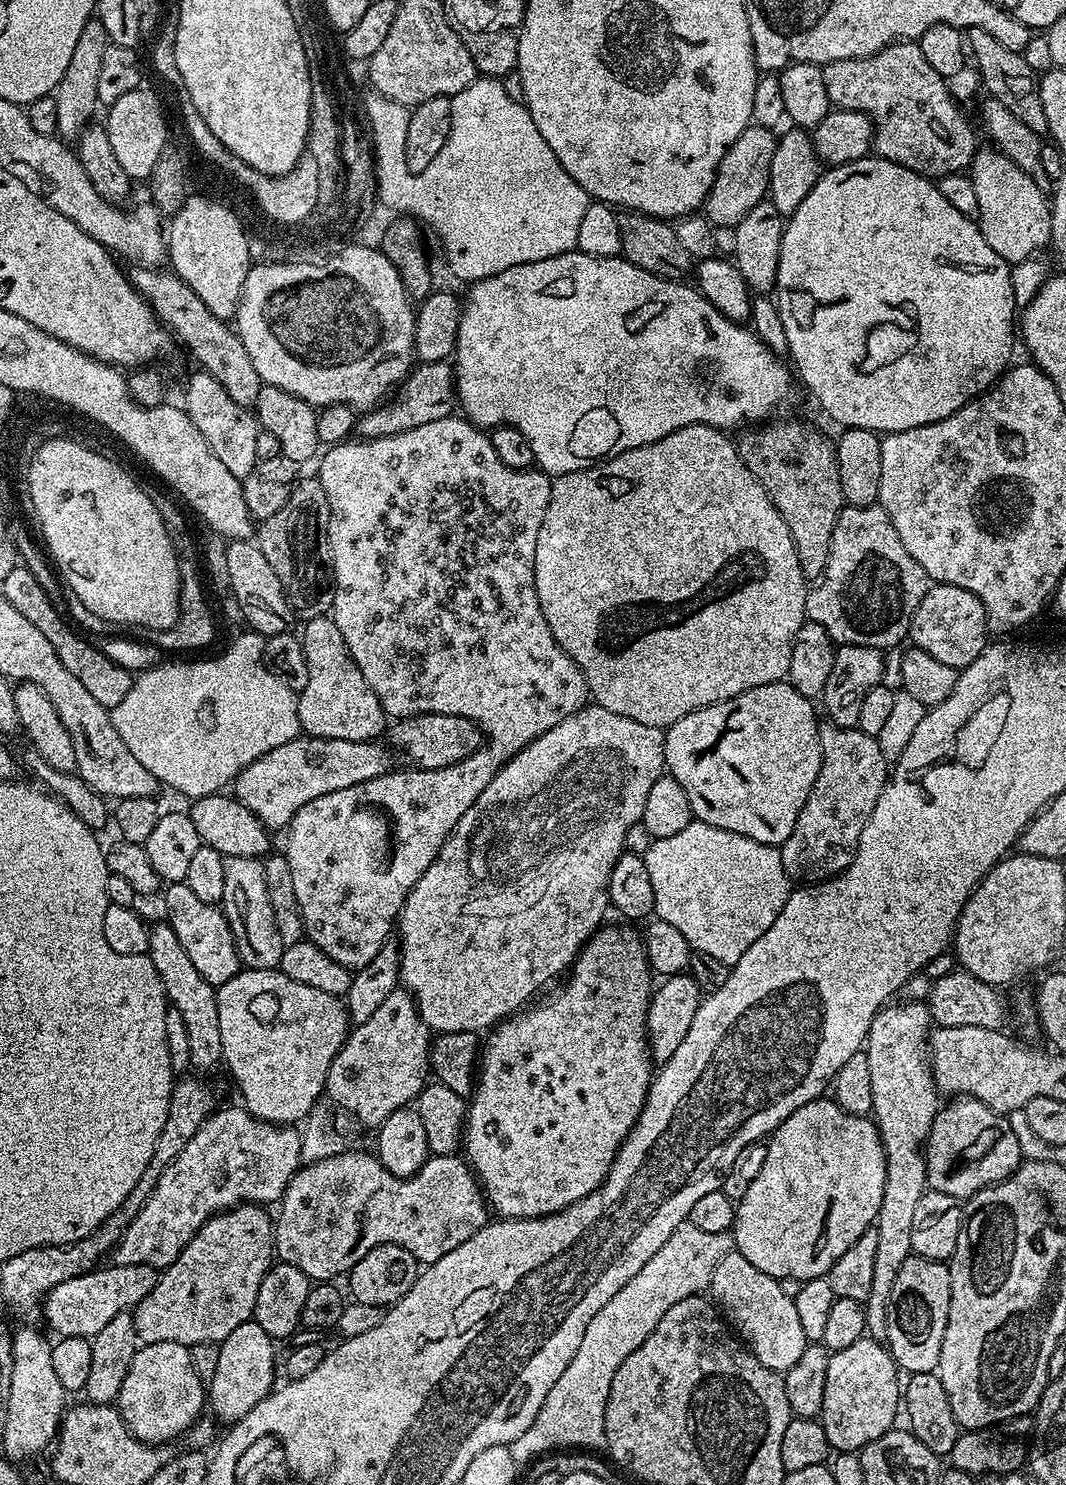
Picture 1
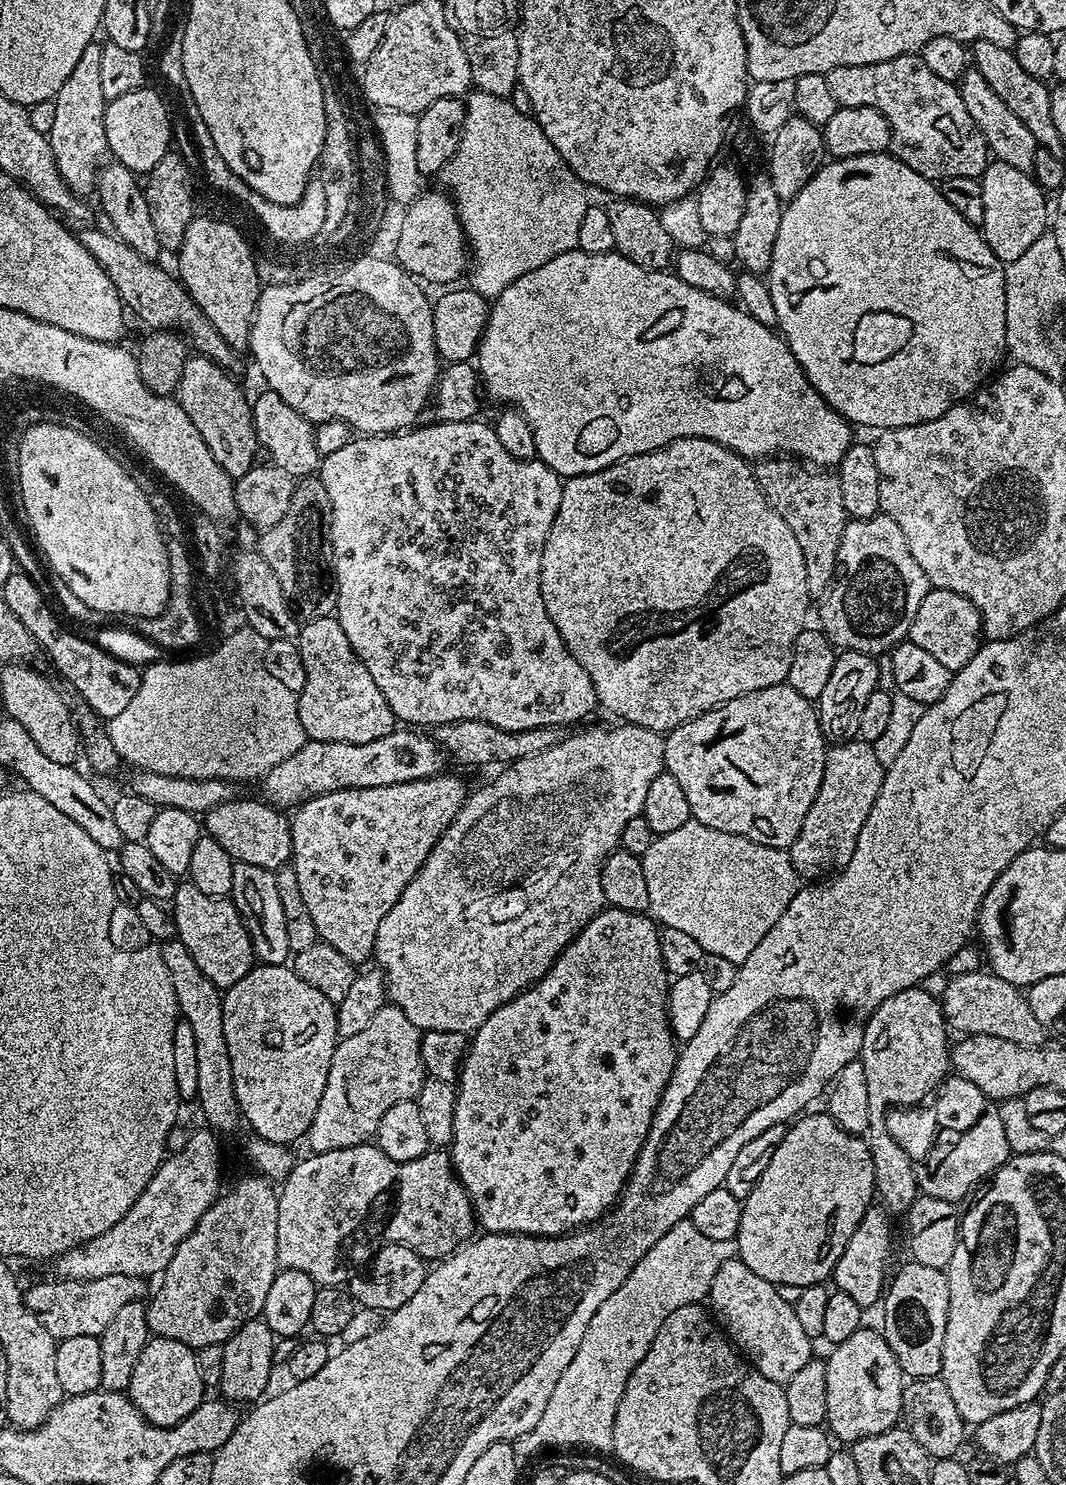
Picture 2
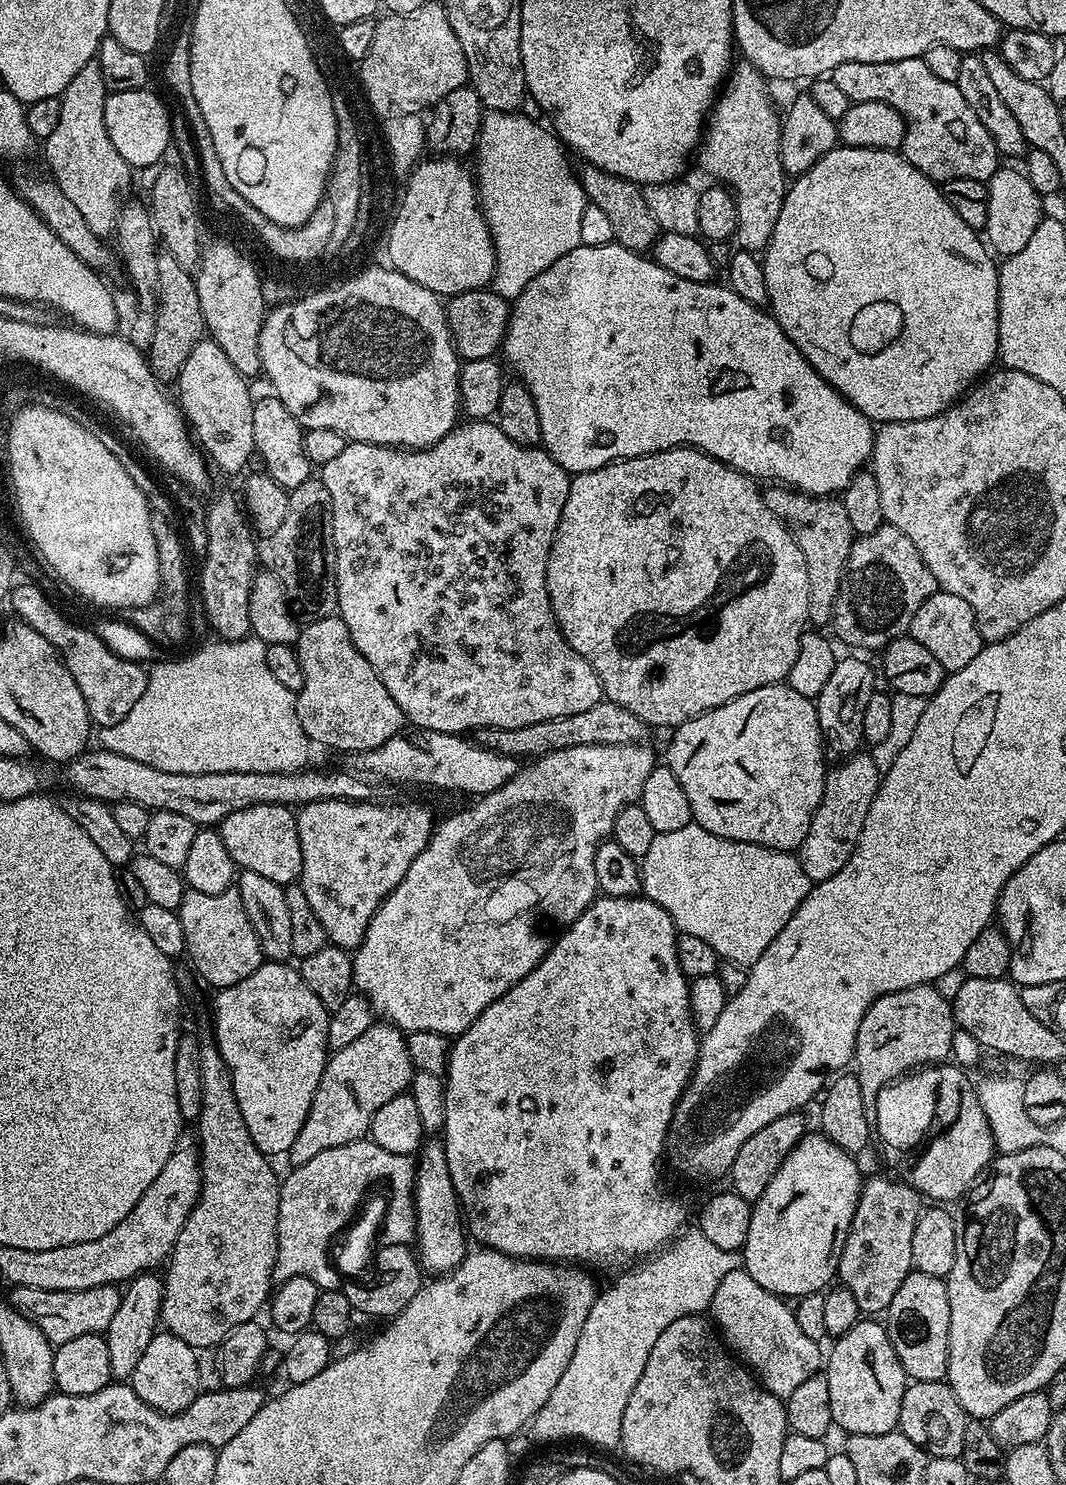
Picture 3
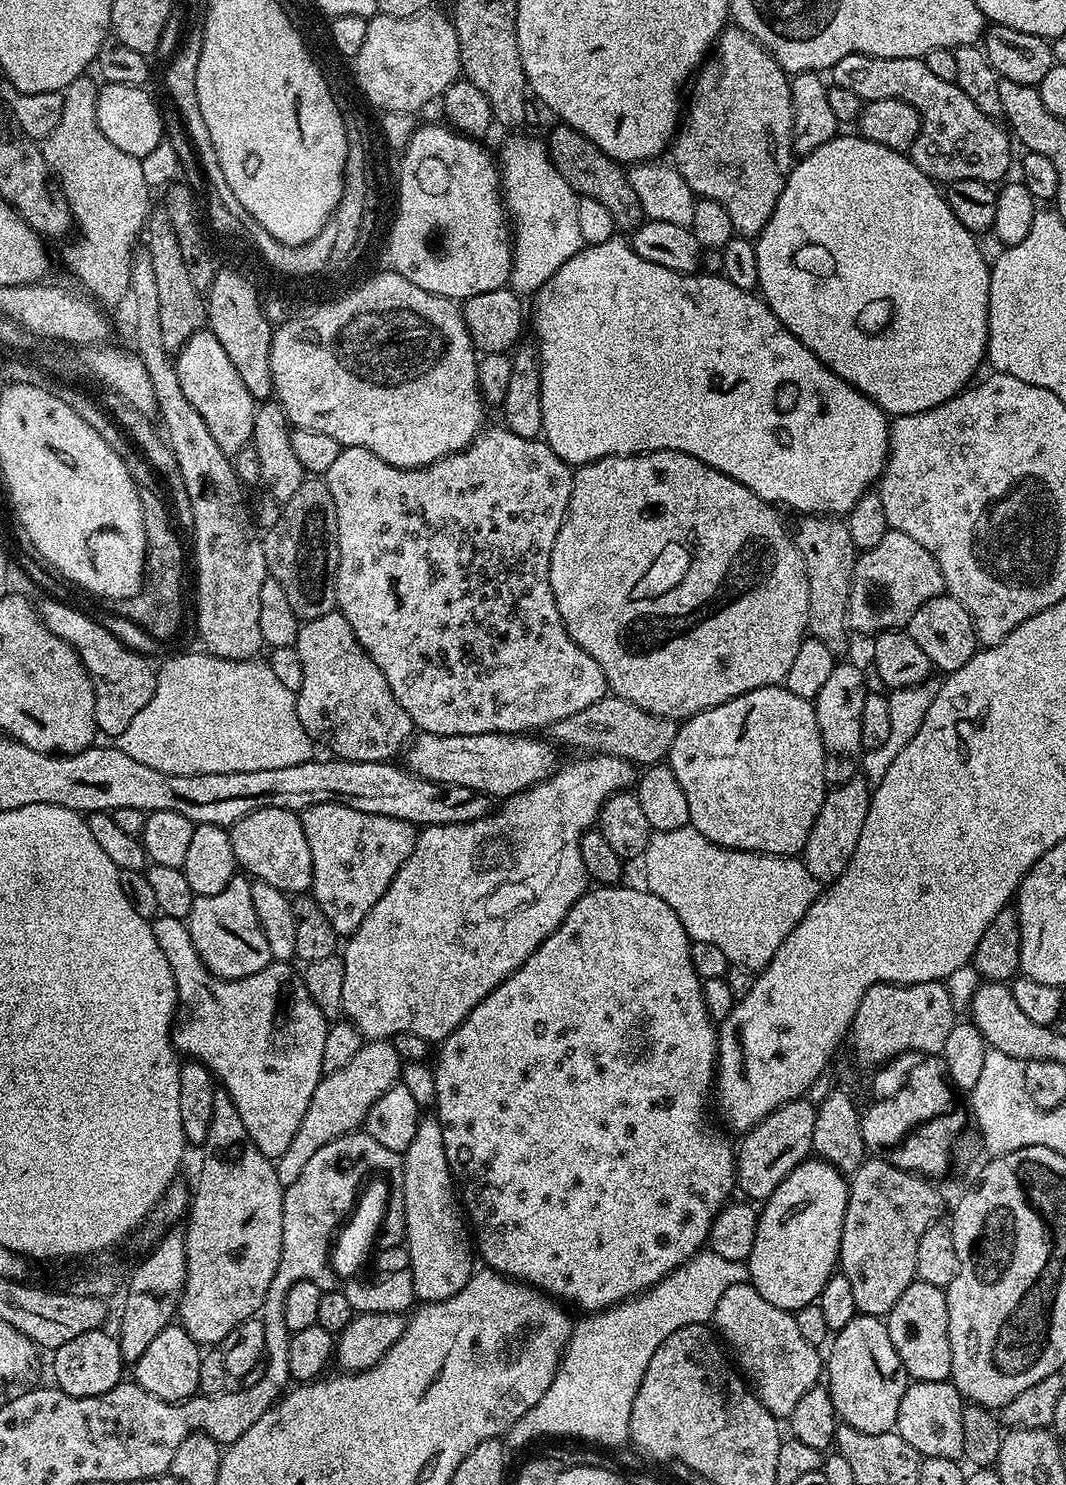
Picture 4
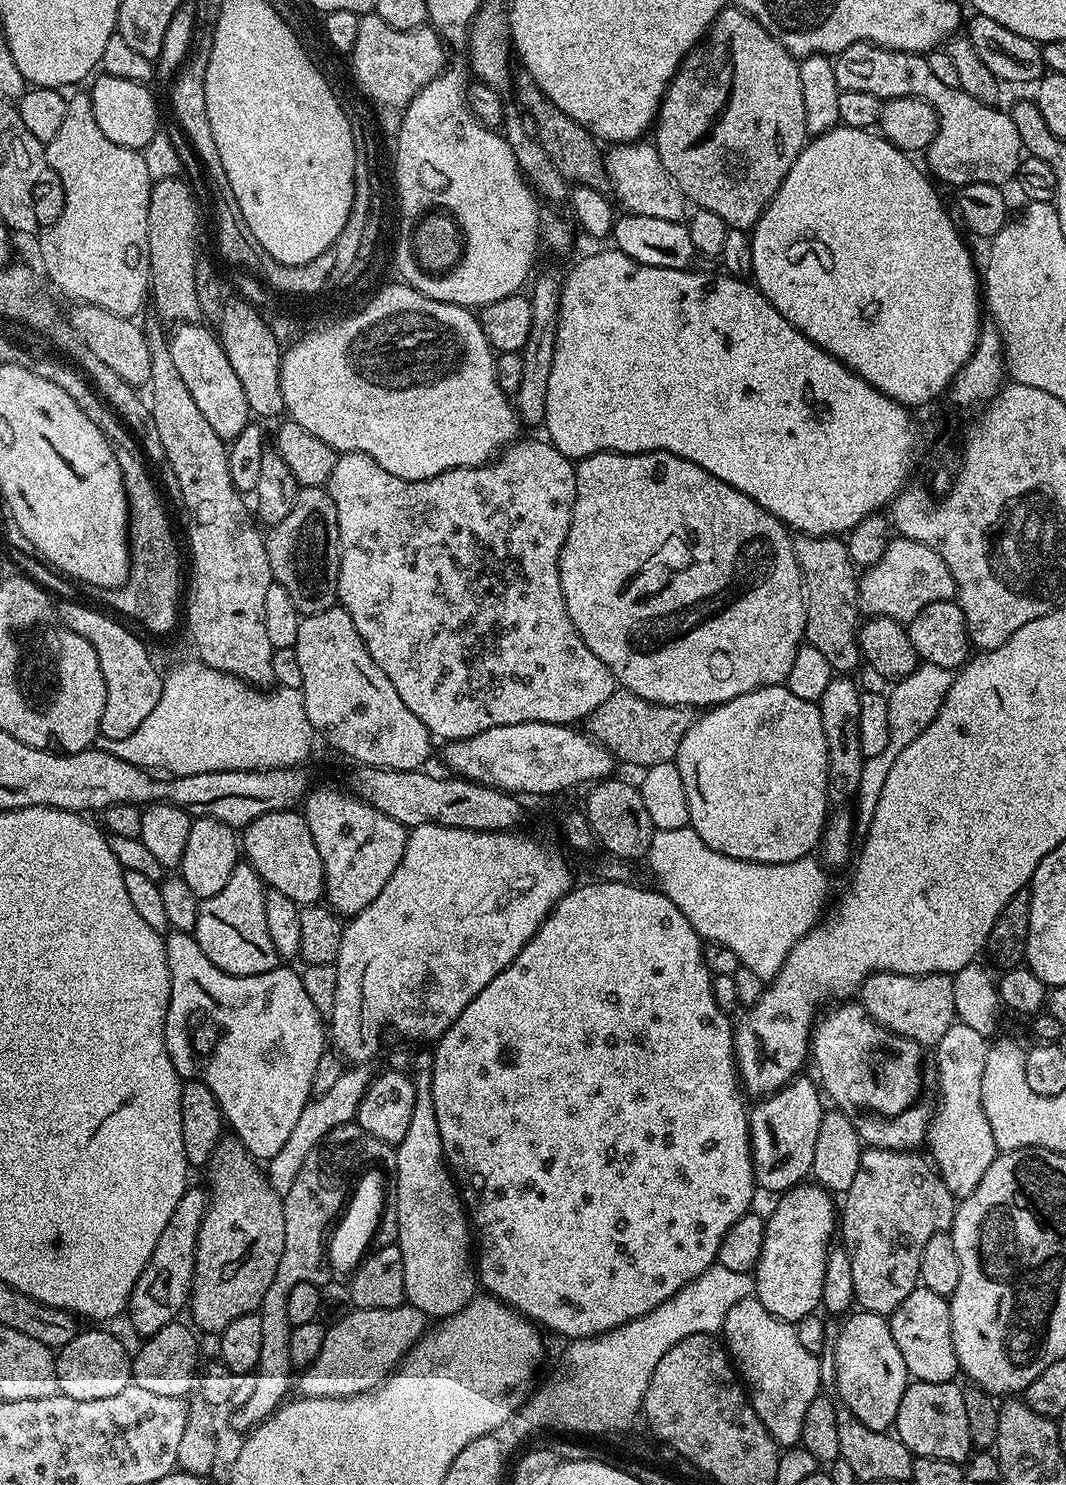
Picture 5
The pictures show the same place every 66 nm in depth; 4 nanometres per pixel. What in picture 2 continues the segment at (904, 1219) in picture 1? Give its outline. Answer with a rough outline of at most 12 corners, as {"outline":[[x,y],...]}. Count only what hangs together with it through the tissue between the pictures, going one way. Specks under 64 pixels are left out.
{"outline":[[924,986],[866,1022],[876,1196],[907,1213],[918,1168],[887,1129],[950,1072],[950,1029]]}

